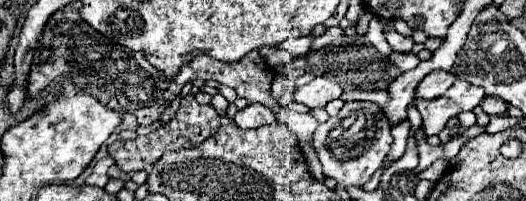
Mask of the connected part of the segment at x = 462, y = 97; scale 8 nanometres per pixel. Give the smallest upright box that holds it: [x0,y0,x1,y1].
[414,79,486,135]

